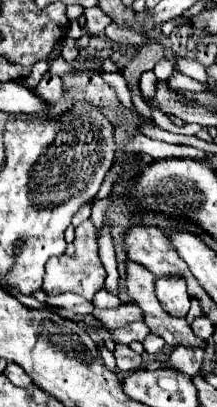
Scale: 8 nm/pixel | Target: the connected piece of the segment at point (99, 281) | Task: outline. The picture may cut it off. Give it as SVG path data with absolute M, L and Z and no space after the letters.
M88 219L84 223L80 223L75 228L75 239L73 241L75 247L75 256L60 255L60 257L52 257L46 263L46 275L44 275L44 285L42 291L46 295L60 295L60 293L76 293L86 297L88 301L94 299L94 295L104 287L104 279L106 279L106 271L104 265L100 263L98 233L94 223Z

